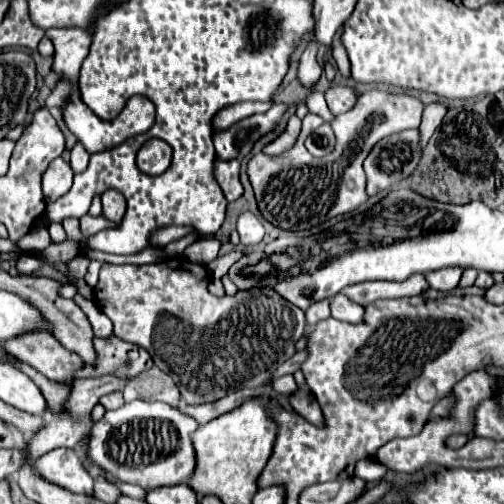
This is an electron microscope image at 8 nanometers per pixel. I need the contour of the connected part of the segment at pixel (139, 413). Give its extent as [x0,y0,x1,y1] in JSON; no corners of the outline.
[87,401,197,491]

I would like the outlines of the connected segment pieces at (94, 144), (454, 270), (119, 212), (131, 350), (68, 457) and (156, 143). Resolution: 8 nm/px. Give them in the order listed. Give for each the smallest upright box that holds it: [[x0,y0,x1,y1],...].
[[63,93,155,155],[429,267,463,291],[101,191,125,223],[73,335,153,379],[35,449,93,495],[137,139,171,175]]

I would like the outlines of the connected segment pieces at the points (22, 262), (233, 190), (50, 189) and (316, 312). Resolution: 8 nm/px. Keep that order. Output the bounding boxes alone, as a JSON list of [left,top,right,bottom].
[[17,255,41,275],[213,159,243,201],[43,157,73,201],[305,299,329,323]]

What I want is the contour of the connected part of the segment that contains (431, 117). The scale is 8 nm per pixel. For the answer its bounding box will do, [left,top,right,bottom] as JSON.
[421,103,447,147]

